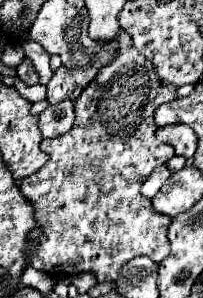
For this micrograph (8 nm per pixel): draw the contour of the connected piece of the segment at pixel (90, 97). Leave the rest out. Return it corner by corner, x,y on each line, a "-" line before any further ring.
124,32
116,40
120,56
104,70
100,70
96,82
92,82
92,86
88,86
88,90
84,90
76,100
76,120
72,130
60,138
42,140
40,150
48,154
50,160
44,168
34,172
32,176
26,176
20,182
20,190
28,200
32,200
36,220
44,232
44,236
38,240
38,252
30,258
30,266
48,274
74,276
90,272
98,278
98,282
108,282
116,280
122,266
136,256
148,256
150,260
160,262
170,252
170,218
164,214
156,214
150,200
142,196
140,188
156,166
166,164
174,156
172,146
160,144
152,138
156,130
152,114
158,104
176,98
176,86
160,84
160,80
152,72
152,62
136,52
132,40

